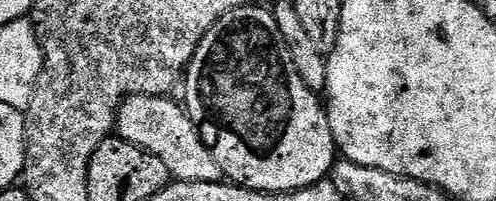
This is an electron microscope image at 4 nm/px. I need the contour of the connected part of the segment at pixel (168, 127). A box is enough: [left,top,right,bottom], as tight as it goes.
[115,93,222,183]

